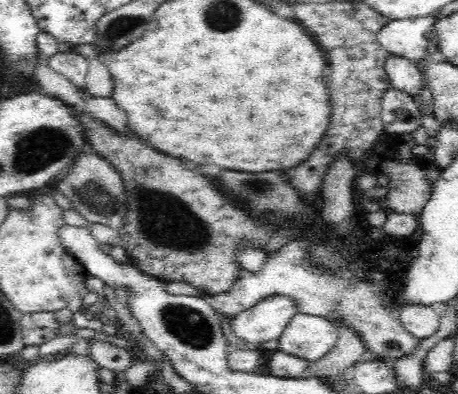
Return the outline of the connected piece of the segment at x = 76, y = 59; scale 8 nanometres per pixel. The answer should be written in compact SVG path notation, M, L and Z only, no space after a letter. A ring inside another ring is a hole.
M62 49L49 58L49 65L56 71L67 77L71 84L78 88L84 88L88 73L88 58L77 51Z

